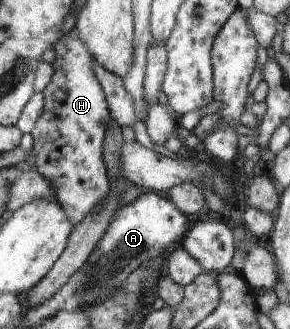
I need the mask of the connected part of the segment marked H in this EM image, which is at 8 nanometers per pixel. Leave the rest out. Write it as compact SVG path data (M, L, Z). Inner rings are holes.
M73 30L52 42L54 74L43 94L43 114L31 130L37 172L50 182L55 197L63 204L76 227L110 194L108 168L103 164L103 136L110 112L105 90L97 81L93 65L97 63Z

